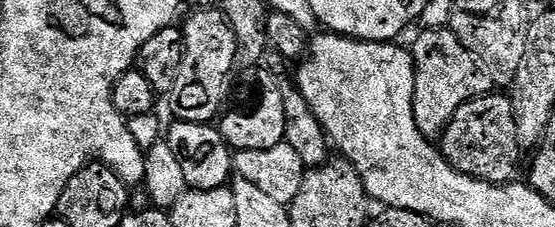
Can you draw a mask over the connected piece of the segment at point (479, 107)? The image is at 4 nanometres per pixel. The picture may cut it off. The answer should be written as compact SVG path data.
M497 92L477 97L475 101L464 103L456 110L449 118L450 126L442 137L440 152L458 173L493 185L505 185L517 178L514 176L522 161L523 146L518 140L514 102L509 96L501 97Z

